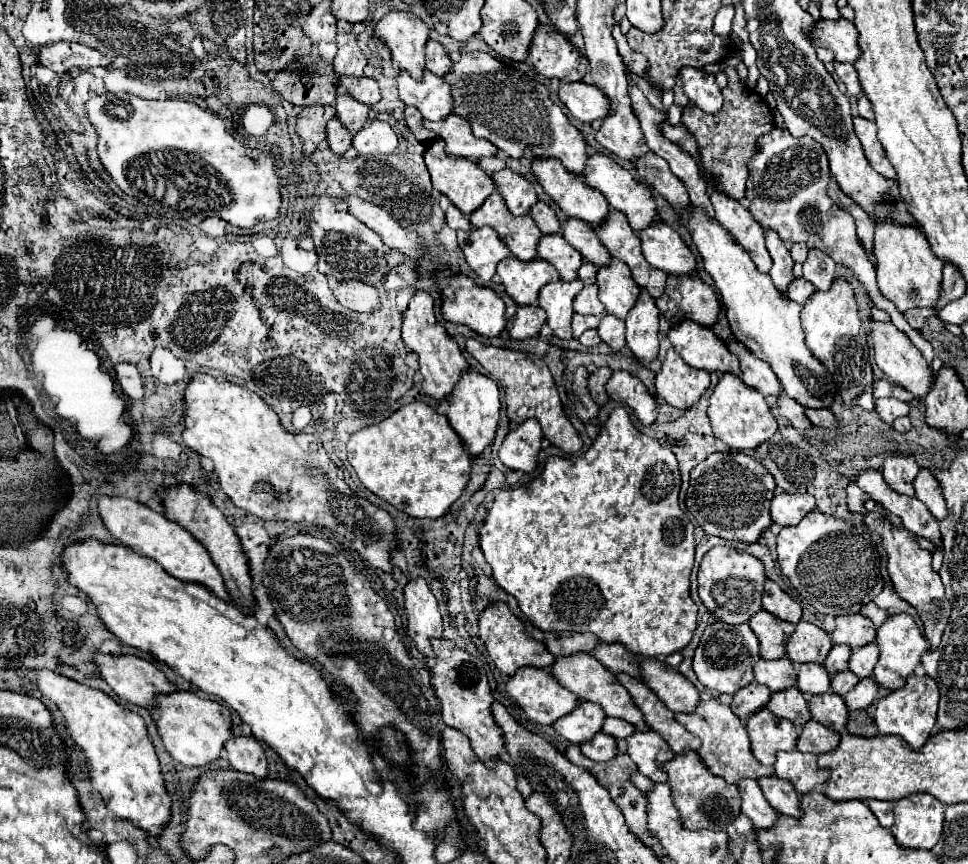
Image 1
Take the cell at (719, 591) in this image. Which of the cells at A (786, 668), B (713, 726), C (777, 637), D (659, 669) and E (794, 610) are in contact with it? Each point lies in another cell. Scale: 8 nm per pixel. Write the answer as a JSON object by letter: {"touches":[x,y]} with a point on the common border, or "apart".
{"A":"apart","B":"apart","C":{"touches":[754,614]},"D":"apart","E":{"touches":[762,593]}}

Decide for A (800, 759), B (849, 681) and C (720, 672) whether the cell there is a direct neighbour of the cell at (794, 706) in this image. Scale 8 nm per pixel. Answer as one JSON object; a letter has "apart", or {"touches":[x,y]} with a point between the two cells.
{"A":"apart","B":"apart","C":"apart"}

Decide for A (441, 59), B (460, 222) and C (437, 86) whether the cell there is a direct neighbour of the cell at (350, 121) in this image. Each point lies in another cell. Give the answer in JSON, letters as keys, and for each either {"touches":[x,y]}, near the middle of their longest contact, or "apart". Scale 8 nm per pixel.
{"A":"apart","B":"apart","C":"apart"}

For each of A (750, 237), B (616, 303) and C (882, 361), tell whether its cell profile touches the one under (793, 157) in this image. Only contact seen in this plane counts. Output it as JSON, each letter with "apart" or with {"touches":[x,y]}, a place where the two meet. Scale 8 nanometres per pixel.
{"A":{"touches":[752,217]},"B":"apart","C":{"touches":[912,342]}}

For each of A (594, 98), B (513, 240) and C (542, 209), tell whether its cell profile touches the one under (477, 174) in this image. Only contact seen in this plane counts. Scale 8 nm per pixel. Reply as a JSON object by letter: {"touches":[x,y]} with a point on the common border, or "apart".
{"A":"apart","B":{"touches":[482,203]},"C":"apart"}

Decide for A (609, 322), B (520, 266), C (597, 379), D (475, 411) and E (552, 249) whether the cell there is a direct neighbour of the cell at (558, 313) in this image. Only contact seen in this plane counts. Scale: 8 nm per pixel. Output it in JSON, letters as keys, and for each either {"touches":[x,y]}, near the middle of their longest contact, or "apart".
{"A":"apart","B":{"touches":[543,286]},"C":"apart","D":"apart","E":{"touches":[569,280]}}

